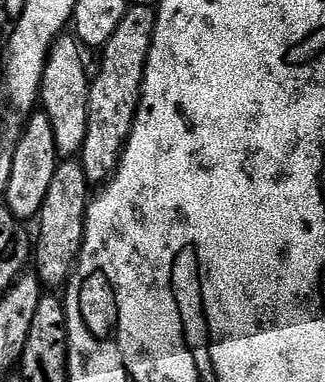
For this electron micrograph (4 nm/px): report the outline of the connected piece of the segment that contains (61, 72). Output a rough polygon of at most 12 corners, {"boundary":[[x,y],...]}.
{"boundary":[[75,36],[48,52],[39,104],[61,158],[83,154],[90,73]]}

